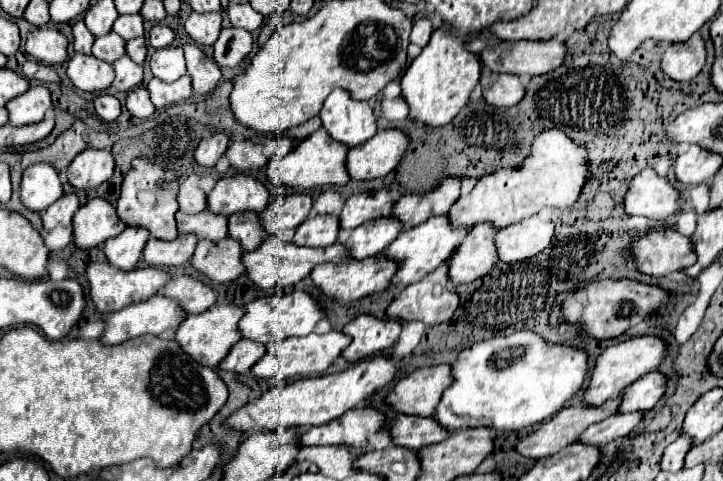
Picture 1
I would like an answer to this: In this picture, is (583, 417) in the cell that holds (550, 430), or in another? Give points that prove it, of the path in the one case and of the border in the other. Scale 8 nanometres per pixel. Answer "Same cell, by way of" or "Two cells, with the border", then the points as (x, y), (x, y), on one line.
Same cell, by way of (566, 421)

